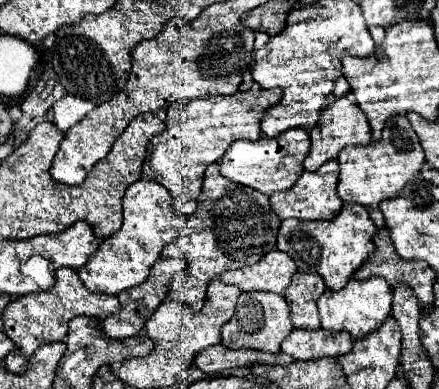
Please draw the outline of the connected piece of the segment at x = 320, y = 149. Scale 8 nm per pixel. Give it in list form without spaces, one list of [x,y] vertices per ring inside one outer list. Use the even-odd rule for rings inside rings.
[[[338,98],[336,102],[328,104],[326,108],[322,108],[320,112],[320,120],[316,122],[316,126],[310,130],[310,152],[304,160],[304,168],[314,172],[318,170],[324,162],[332,160],[338,156],[338,152],[348,146],[348,144],[370,144],[372,136],[370,136],[370,124],[366,120],[366,114],[356,106],[354,100],[350,98]]]

